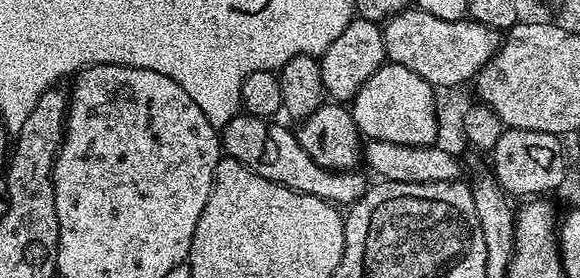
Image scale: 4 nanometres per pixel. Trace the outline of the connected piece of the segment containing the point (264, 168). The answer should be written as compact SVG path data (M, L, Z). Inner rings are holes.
M238 114L231 118L231 122L227 122L219 132L224 155L230 160L238 160L255 174L279 186L311 194L334 206L352 206L365 193L367 180L360 176L360 171L332 172L319 166L319 162L315 162L315 158L311 158L311 154L307 154L307 150L299 146L296 131L292 127L284 128L277 122L273 118L248 114Z

